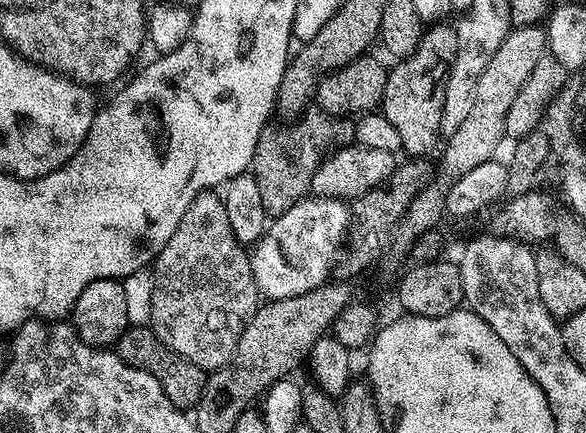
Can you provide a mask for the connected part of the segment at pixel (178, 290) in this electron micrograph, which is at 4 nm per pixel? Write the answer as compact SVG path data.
M216 191L200 192L151 265L153 288L149 327L172 352L209 374L233 358L239 338L261 302L250 257L232 233L224 204Z

